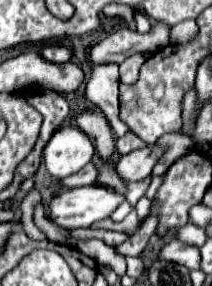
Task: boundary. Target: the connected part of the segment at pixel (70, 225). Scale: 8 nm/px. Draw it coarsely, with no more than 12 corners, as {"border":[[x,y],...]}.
{"border":[[104,184],[60,192],[50,220],[66,230],[108,218],[126,198]]}

